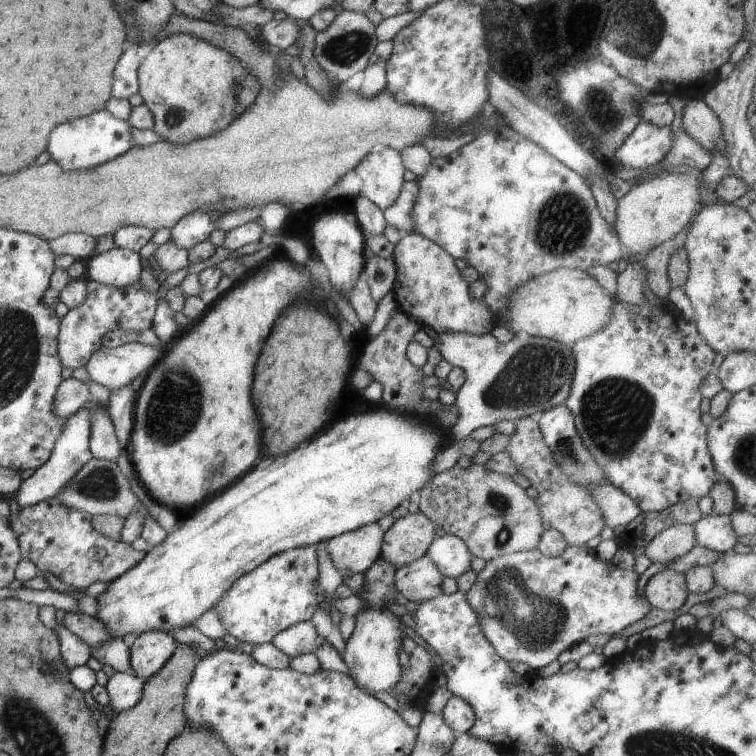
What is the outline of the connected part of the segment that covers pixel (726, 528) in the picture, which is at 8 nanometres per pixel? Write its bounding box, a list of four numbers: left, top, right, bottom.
[692,512,738,554]

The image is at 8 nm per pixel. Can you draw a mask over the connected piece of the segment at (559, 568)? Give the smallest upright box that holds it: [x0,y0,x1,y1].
[464,545,650,673]

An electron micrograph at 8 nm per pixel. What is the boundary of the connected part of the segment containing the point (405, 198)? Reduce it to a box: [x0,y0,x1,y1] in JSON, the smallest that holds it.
[382,180,418,235]

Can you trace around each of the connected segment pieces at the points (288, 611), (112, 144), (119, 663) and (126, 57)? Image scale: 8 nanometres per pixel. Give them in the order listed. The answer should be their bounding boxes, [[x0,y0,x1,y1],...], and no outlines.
[[212,545,318,643],[47,110,132,169],[90,637,134,674],[109,49,141,99]]

